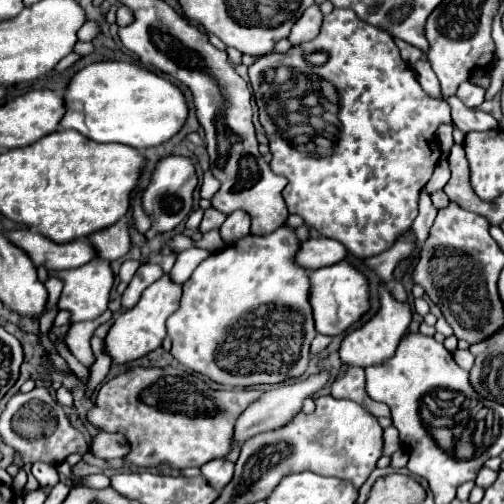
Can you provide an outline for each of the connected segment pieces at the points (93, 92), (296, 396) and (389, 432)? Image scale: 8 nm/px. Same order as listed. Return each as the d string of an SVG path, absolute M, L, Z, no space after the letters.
M130 62L88 64L86 68L82 68L80 72L76 72L72 76L66 90L62 92L62 100L64 100L64 108L66 108L66 112L60 120L62 130L76 130L94 142L118 142L118 144L132 146L136 150L156 146L156 144L162 144L168 138L172 138L184 126L184 120L188 114L184 94L178 86L170 84L166 78L156 76L154 72L140 68L136 64L130 64Z
M322 370L322 372L316 372L316 374L310 374L308 378L302 378L302 380L294 380L294 382L284 382L284 384L278 384L274 386L272 390L264 392L260 400L252 402L242 418L238 418L238 426L236 426L236 444L242 444L246 442L248 438L260 434L260 432L270 432L270 430L278 430L278 428L284 428L288 422L292 422L292 418L296 414L302 412L302 402L310 396L314 396L318 390L322 390L326 384L330 382L330 372L328 370Z
M394 426L386 428L384 430L384 454L390 456L392 452L396 452L400 448L400 442L398 442L398 430Z

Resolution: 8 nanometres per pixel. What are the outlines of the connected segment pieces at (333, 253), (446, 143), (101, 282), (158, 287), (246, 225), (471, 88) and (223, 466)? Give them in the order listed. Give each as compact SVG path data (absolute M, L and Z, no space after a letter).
M320 238L320 240L300 242L294 262L298 266L314 270L314 268L336 264L336 262L344 260L346 256L348 256L348 250L342 244L338 244L336 240L330 240L330 238Z
M442 124L442 126L438 128L436 136L438 136L438 144L440 144L442 154L446 156L446 154L450 152L452 144L454 144L454 140L452 140L452 126L450 126L450 124Z
M92 260L80 268L50 274L64 280L58 306L72 312L72 322L96 320L108 308L108 294L114 286L110 262Z
M164 274L160 280L156 280L140 298L140 302L126 310L124 314L120 314L116 318L116 322L112 324L104 344L106 344L106 352L112 356L114 364L124 364L124 362L132 362L136 358L142 358L144 354L156 350L162 346L162 340L166 338L166 320L170 314L174 314L180 306L180 298L182 298L182 284L176 284L170 274Z
M236 210L226 218L226 222L220 228L220 234L226 244L234 244L240 238L244 238L248 230L250 230L250 214L244 210Z
M462 82L462 86L458 86L458 92L456 96L468 106L468 108L478 108L482 102L484 102L484 88L482 86L476 86L472 82Z
M210 460L206 462L202 468L202 476L204 480L214 488L214 490L222 490L222 486L226 486L234 474L234 464L228 460Z

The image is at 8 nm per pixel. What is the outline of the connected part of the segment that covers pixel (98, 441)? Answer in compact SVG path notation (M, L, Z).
M98 432L92 438L90 444L90 452L92 454L104 454L104 456L96 456L96 458L122 458L126 454L128 446L126 446L126 438L122 438L122 434L108 434L108 432Z

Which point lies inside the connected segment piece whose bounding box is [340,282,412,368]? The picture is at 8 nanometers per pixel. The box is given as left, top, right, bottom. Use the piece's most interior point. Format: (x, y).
(374, 341)

